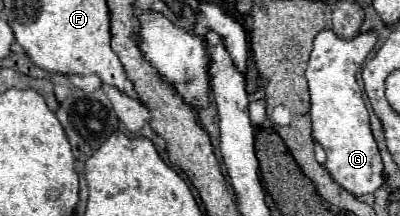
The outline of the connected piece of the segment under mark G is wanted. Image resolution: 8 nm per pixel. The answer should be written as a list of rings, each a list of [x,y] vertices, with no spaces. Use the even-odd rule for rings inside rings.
[[[322,30],[314,38],[314,48],[306,68],[310,90],[310,118],[312,138],[324,148],[330,176],[354,196],[372,194],[384,184],[384,164],[370,128],[370,114],[366,110],[362,90],[356,82],[356,72],[376,46],[378,34],[374,30],[362,32],[352,40],[338,38],[332,30]]]

